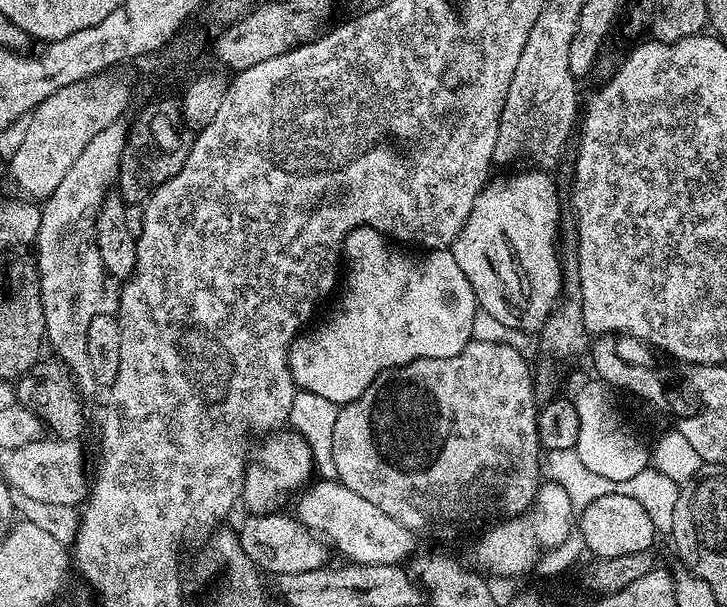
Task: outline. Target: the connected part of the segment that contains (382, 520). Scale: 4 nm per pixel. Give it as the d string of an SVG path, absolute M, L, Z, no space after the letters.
M317 479L311 486L305 487L295 500L295 518L309 532L315 532L325 544L335 551L337 548L345 561L353 564L400 564L416 552L417 533L390 518L386 510L378 510L374 502L366 502L362 494L354 494L354 490L341 484L339 479Z

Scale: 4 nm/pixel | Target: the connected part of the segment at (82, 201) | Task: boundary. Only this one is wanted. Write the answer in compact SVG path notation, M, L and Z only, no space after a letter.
M123 119L115 120L106 130L102 130L82 150L82 155L74 162L66 178L62 178L58 190L50 194L48 200L43 201L40 208L40 225L34 245L34 263L36 272L40 276L40 293L42 294L42 314L46 314L46 344L53 348L55 359L61 360L71 373L72 379L77 381L81 389L93 387L94 370L90 366L90 322L101 311L100 303L104 300L104 280L106 273L100 255L96 249L94 239L94 221L104 204L105 196L109 195L108 188L120 179L120 163L122 150L126 146L129 125Z

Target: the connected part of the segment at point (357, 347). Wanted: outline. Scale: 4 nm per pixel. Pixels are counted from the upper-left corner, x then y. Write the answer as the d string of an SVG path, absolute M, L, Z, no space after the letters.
M375 226L355 228L350 230L348 236L344 237L342 256L345 261L352 261L349 262L348 268L346 264L348 281L344 284L344 297L340 300L340 308L334 309L317 328L309 327L307 331L297 336L296 341L292 343L291 348L288 350L290 374L294 378L297 389L304 389L311 394L318 394L319 397L326 398L329 402L343 406L354 402L354 398L361 396L366 390L366 386L370 386L370 382L374 382L374 378L378 378L378 374L382 374L391 368L401 368L404 364L422 358L454 358L454 354L461 352L472 341L472 327L478 311L476 295L466 278L466 274L462 274L462 266L458 266L458 262L451 250L428 250L420 254L424 256L411 256L410 253L403 252L403 250L408 251L390 242L389 237L385 233L378 231Z

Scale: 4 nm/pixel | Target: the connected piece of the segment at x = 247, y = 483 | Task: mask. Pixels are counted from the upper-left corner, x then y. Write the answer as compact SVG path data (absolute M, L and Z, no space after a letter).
M277 430L265 435L257 444L260 445L257 448L255 445L244 470L242 500L252 507L253 513L268 514L283 496L299 493L313 479L313 458L310 446L293 430Z

